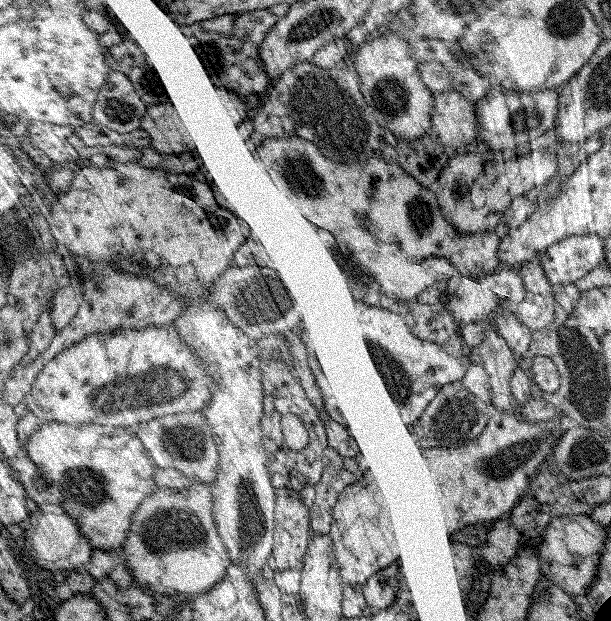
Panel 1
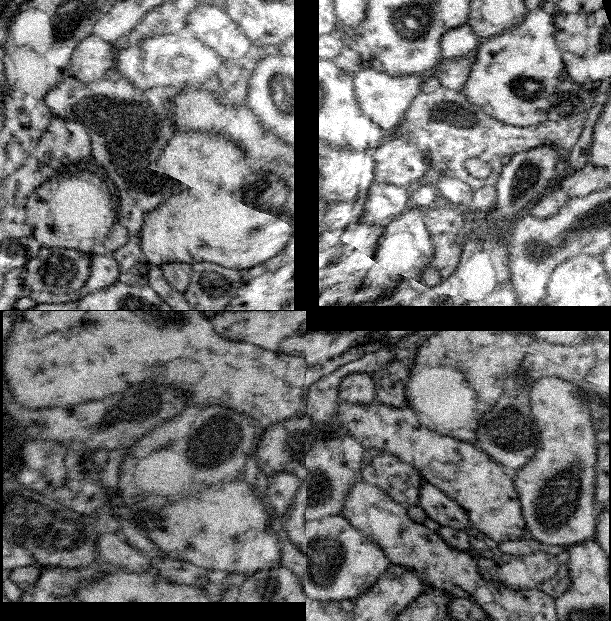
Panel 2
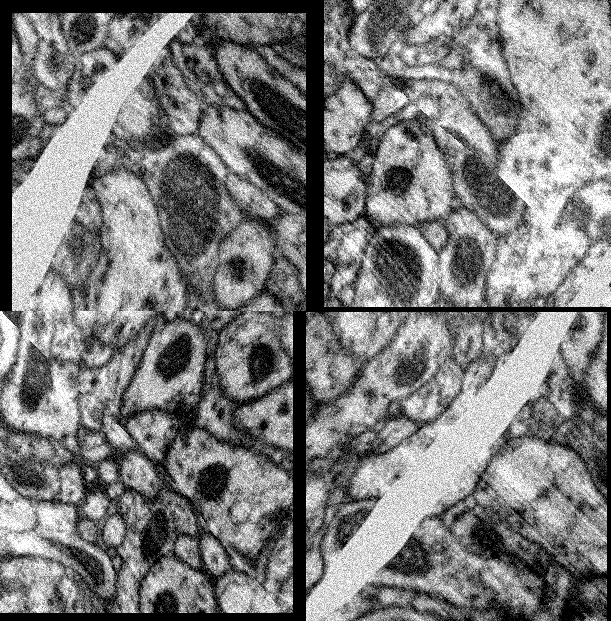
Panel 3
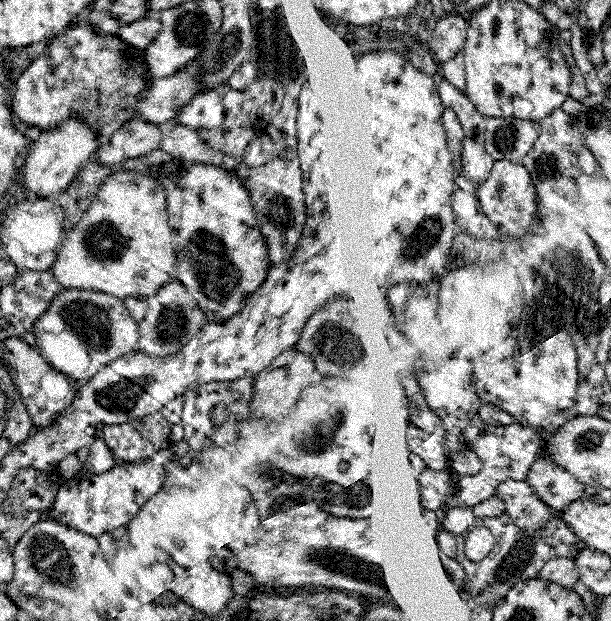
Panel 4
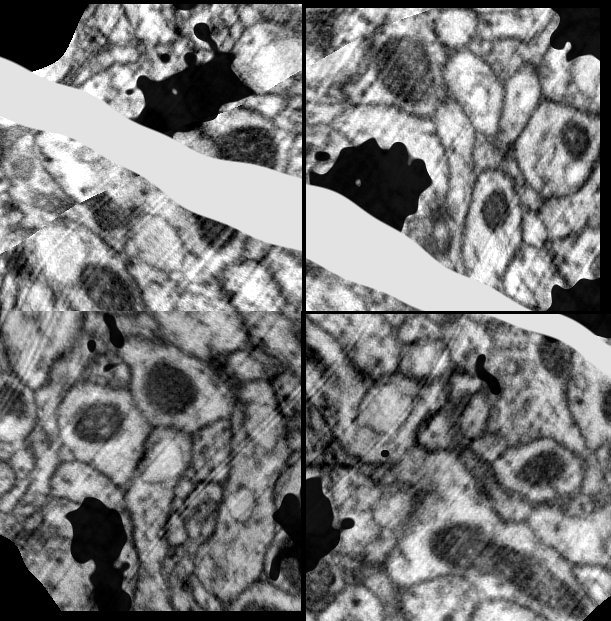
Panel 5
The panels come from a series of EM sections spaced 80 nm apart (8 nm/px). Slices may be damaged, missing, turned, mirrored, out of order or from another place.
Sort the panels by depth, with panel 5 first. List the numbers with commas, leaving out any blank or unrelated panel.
5, 2, 3, 4, 1

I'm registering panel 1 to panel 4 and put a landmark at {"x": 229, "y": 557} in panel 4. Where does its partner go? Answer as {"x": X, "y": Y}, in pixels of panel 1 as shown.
{"x": 473, "y": 523}

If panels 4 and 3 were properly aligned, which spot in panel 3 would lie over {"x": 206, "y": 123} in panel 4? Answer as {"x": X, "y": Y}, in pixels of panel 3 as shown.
{"x": 407, "y": 45}

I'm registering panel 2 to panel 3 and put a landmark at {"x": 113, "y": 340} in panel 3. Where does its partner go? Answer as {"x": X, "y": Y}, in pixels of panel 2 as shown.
{"x": 259, "y": 185}

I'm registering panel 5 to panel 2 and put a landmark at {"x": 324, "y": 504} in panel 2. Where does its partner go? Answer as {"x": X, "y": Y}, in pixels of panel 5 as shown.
{"x": 152, "y": 401}

